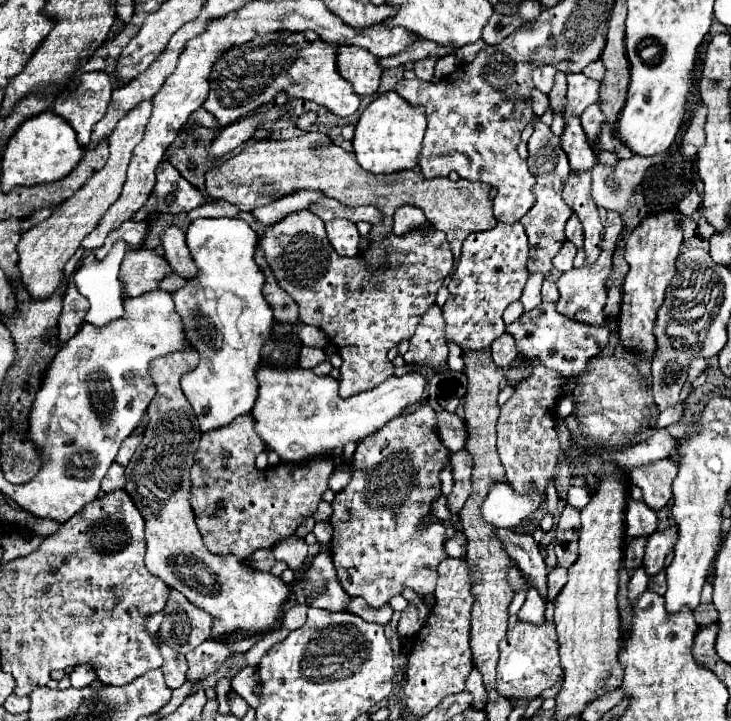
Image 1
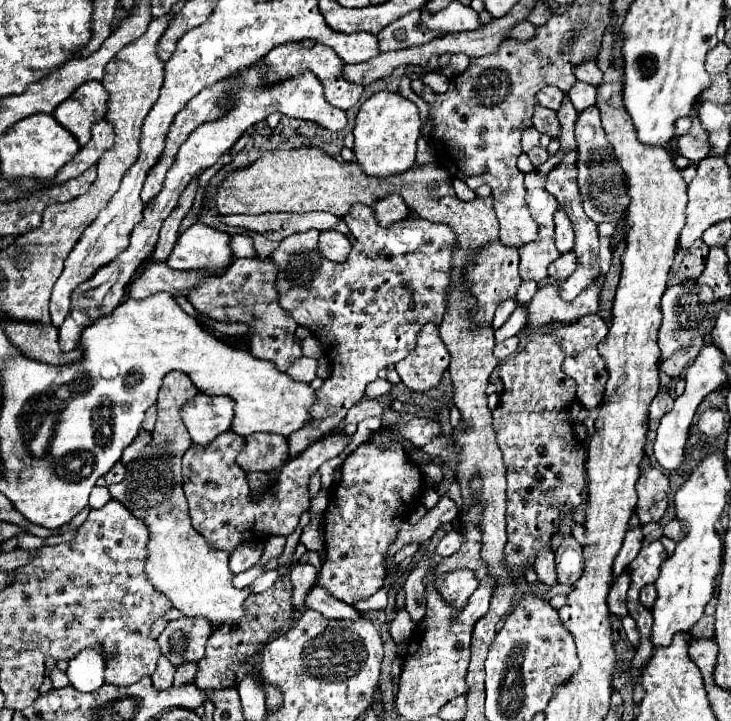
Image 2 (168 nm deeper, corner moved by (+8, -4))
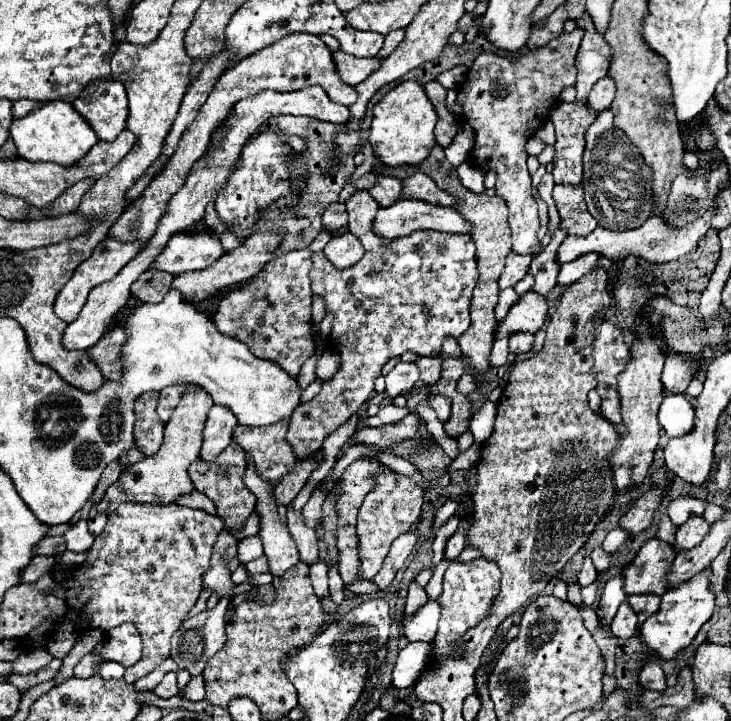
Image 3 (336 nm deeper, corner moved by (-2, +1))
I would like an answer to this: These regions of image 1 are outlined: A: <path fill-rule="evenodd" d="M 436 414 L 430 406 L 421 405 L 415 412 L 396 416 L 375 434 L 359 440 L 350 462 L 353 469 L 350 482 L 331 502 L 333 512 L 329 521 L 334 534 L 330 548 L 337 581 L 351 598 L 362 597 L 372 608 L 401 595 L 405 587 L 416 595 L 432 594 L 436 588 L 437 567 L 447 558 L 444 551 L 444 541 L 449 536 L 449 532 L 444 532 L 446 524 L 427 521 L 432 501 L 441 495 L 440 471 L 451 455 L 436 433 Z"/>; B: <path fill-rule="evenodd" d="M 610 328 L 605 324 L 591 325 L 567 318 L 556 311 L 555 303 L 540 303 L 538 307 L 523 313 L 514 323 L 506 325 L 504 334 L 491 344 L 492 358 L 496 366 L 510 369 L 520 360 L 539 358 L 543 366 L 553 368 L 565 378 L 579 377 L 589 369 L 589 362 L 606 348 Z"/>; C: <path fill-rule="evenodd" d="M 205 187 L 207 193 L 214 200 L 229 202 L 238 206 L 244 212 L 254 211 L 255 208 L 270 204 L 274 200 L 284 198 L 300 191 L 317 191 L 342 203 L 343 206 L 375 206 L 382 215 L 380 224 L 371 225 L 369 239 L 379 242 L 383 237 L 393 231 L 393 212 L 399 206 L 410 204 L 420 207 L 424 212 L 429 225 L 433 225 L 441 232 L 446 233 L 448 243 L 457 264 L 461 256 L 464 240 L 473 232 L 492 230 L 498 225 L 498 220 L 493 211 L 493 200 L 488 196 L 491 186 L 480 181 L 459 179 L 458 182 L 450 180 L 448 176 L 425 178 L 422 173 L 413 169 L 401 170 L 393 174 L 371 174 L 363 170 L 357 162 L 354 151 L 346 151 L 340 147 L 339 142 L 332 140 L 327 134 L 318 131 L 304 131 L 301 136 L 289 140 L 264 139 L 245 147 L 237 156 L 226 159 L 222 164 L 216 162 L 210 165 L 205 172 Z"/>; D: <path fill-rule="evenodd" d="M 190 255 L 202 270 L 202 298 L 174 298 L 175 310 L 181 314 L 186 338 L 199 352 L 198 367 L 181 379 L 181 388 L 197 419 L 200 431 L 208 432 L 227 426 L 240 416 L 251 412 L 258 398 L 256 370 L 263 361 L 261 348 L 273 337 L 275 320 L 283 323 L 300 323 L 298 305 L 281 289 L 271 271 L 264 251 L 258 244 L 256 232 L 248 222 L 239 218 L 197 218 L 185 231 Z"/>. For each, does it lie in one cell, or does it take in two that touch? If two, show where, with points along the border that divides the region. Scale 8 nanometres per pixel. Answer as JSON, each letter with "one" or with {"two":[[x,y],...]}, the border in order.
{"A":"one","B":{"two":[[504,331],[507,331],[513,337],[520,356]]},"C":"one","D":{"two":[[258,244],[254,250],[254,261],[264,275],[262,294],[270,306],[275,319]]}}

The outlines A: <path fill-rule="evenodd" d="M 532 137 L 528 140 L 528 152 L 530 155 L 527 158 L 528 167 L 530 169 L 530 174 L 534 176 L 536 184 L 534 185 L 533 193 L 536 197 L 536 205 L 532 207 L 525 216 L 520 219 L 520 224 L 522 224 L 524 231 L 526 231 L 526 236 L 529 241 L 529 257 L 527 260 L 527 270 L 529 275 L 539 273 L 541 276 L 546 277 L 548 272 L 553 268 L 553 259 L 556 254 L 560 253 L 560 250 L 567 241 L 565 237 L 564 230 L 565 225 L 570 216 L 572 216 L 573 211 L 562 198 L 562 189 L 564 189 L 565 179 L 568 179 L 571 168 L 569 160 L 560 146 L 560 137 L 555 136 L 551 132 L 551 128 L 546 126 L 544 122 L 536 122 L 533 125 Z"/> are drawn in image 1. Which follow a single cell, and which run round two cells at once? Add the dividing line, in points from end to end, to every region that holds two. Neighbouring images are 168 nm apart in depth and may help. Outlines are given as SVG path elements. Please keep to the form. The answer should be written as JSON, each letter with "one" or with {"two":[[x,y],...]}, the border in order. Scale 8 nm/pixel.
{"A":"one"}

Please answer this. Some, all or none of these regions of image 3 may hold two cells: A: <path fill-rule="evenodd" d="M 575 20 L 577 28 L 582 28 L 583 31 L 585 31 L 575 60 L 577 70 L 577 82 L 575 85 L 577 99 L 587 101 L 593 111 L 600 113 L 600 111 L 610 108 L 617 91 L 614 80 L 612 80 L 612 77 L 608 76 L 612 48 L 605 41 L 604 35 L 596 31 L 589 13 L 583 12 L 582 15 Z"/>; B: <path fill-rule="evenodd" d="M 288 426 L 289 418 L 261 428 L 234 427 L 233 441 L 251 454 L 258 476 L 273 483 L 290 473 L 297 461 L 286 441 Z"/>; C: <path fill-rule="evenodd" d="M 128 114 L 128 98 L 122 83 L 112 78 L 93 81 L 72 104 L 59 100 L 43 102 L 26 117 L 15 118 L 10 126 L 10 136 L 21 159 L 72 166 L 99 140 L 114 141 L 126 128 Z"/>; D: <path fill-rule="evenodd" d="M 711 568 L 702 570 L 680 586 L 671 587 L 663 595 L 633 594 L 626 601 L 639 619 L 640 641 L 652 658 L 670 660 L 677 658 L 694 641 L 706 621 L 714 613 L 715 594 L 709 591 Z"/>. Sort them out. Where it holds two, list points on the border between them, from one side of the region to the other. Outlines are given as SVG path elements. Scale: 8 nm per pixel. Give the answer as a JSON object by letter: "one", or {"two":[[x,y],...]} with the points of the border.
{"A":{"two":[[607,76],[600,78],[591,87],[586,97],[587,100]]},"B":"one","C":{"two":[[72,104],[71,106],[88,123],[99,139]]},"D":{"two":[[661,597],[657,610],[639,624]]}}

